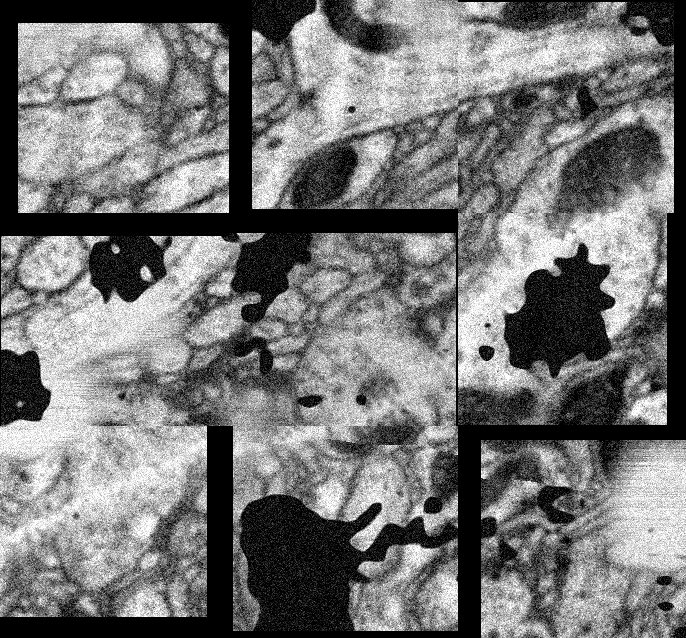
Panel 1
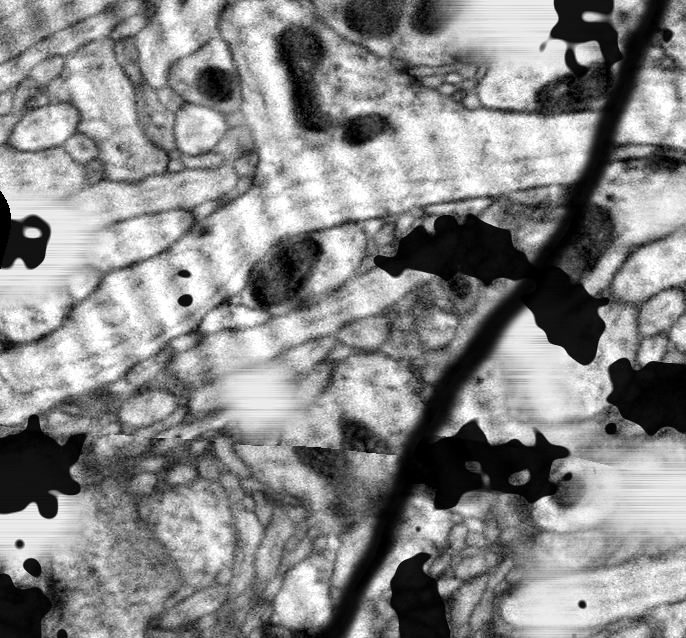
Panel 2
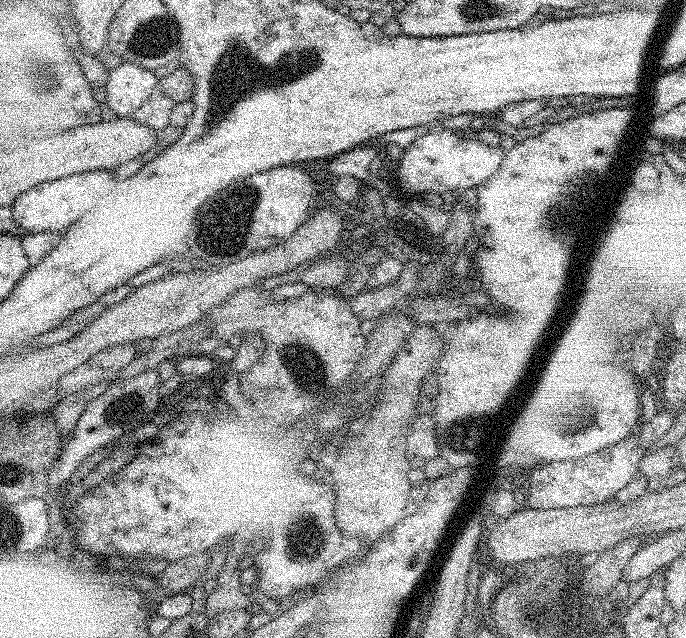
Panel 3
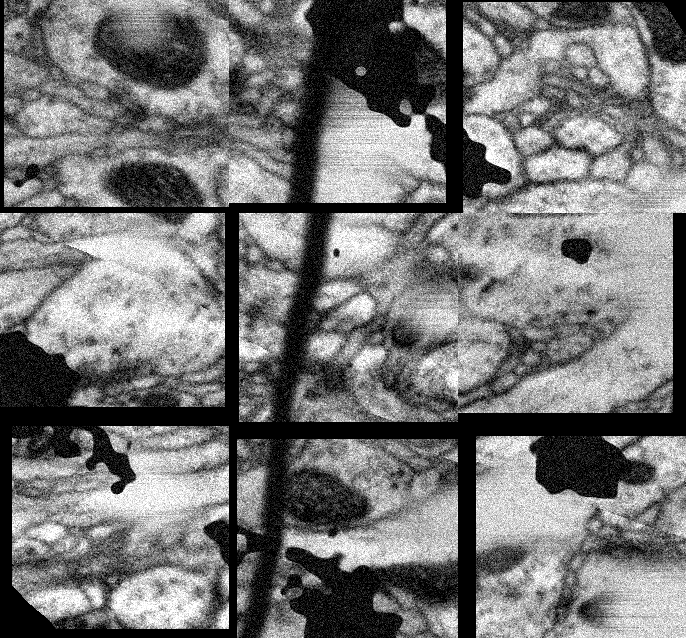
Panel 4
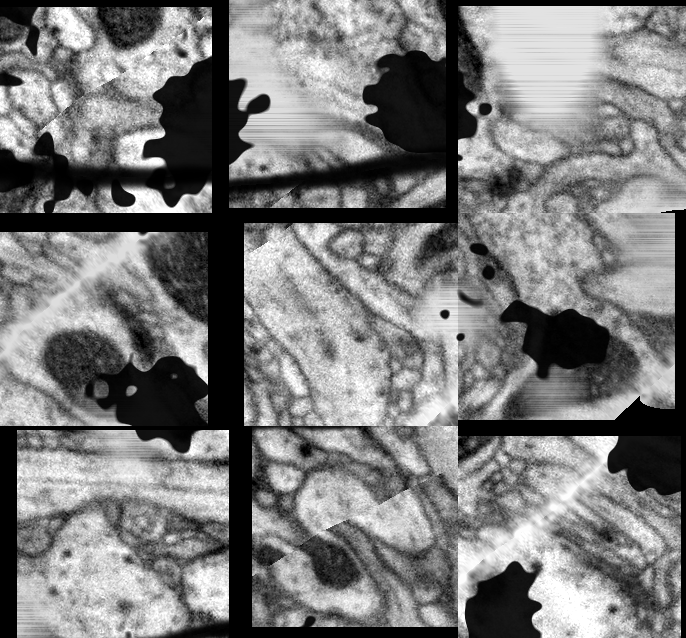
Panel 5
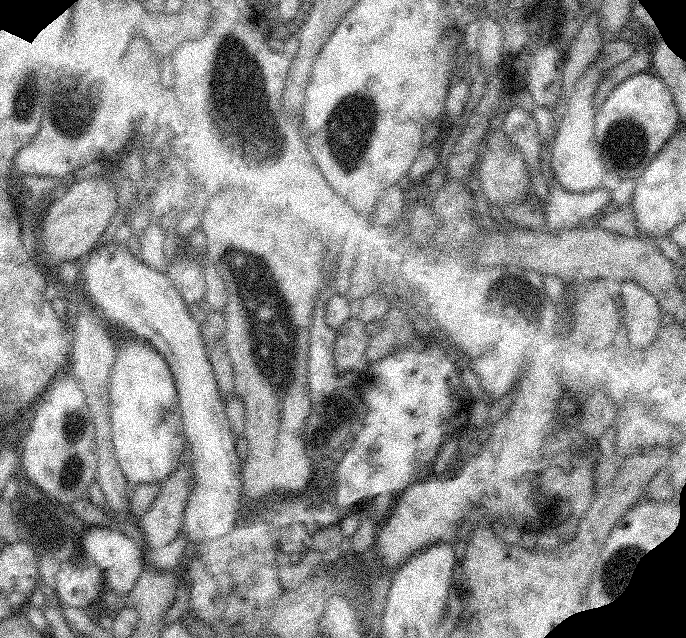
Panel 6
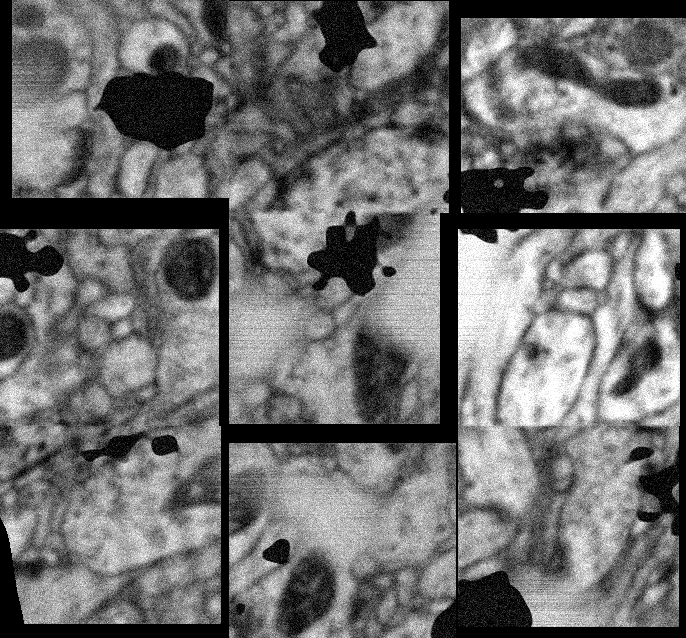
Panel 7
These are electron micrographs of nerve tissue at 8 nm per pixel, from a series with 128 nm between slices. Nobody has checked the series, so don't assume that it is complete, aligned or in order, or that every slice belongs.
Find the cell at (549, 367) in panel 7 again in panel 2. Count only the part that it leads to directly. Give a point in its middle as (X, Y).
(585, 371)

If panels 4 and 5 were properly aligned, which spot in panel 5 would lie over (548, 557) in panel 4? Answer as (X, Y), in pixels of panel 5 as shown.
(285, 11)

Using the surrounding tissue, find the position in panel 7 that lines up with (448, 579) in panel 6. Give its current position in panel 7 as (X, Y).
(380, 17)

